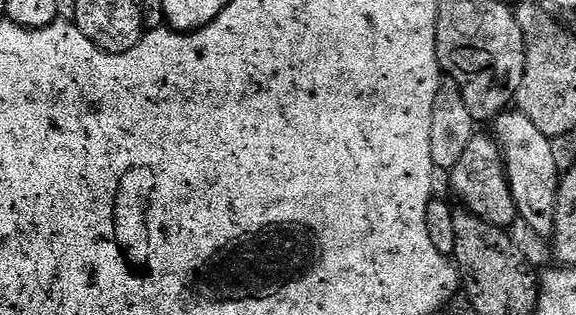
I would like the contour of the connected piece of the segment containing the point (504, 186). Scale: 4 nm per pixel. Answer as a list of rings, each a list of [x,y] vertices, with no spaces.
[[[474,133],[471,144],[467,144],[459,164],[455,164],[448,178],[454,192],[461,197],[460,205],[466,210],[471,210],[487,224],[509,228],[512,222],[518,221],[515,200],[511,196],[505,171],[505,162],[501,158],[501,149],[488,133]]]

